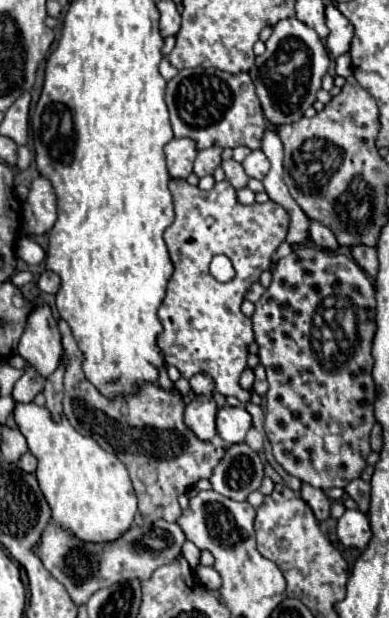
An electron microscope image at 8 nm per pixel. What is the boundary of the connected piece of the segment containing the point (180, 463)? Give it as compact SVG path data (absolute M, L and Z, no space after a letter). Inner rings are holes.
M60 320L58 326L68 360L64 376L64 416L80 434L94 438L104 450L116 454L126 464L138 496L138 514L134 518L136 526L152 524L160 518L176 522L182 514L178 496L190 490L200 478L210 478L226 448L218 448L216 458L216 446L212 442L198 440L194 432L186 428L182 420L186 404L180 394L170 394L154 384L142 384L142 392L138 394L114 398L102 396L82 372L84 356L70 332L70 326L64 320ZM136 472L140 476L136 476Z

